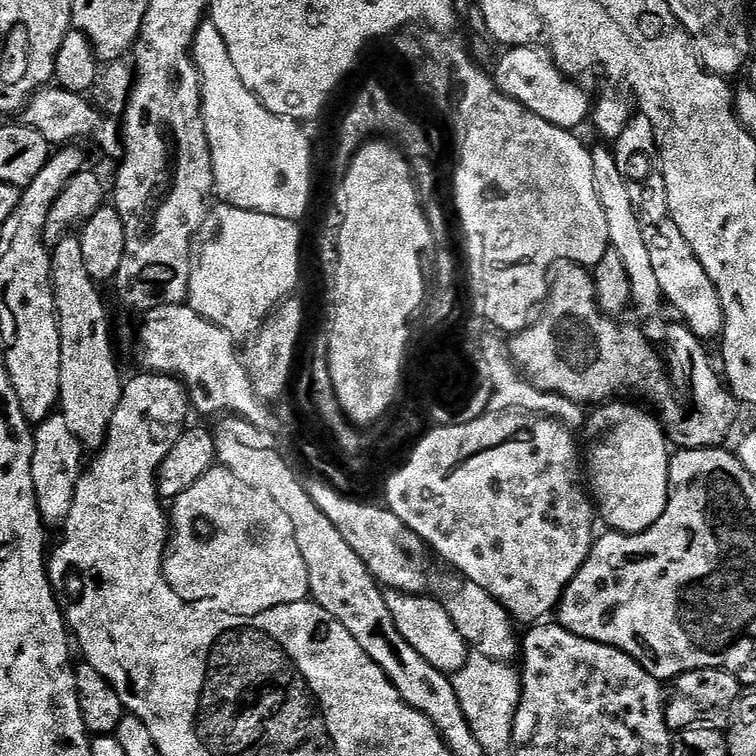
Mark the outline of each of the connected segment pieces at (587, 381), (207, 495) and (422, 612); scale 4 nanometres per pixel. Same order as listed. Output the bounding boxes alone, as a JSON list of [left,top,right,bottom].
[[510,262,738,449],[164,466,309,616],[384,590,470,674]]

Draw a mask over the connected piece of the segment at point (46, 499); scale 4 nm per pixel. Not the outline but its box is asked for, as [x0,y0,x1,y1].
[30,414,86,526]

